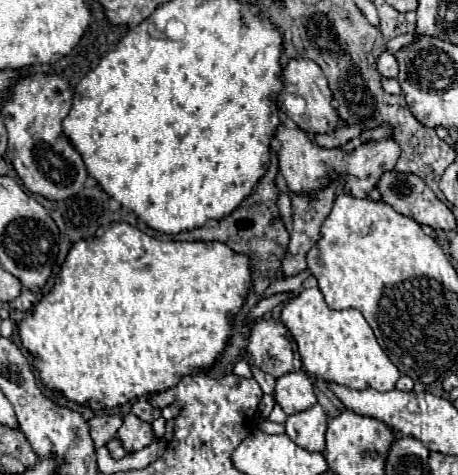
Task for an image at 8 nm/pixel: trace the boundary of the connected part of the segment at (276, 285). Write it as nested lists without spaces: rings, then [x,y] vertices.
[[[304,271],[304,273],[300,273],[300,275],[296,275],[296,277],[290,277],[290,279],[278,279],[278,281],[274,281],[274,283],[264,291],[262,297],[272,297],[272,295],[276,295],[276,293],[300,293],[300,291],[302,291],[302,281],[304,281],[308,275],[310,275],[310,273]]]

